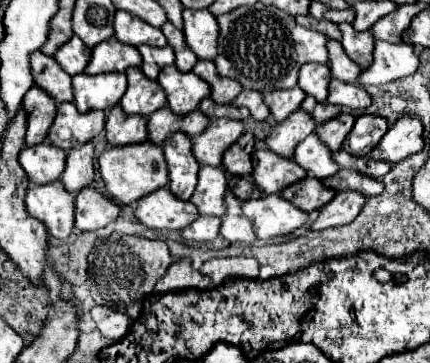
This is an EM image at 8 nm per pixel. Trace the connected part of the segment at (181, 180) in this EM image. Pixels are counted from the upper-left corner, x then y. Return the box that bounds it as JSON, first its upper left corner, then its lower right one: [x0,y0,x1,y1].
[164,132,200,200]

